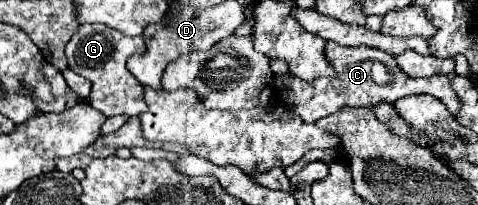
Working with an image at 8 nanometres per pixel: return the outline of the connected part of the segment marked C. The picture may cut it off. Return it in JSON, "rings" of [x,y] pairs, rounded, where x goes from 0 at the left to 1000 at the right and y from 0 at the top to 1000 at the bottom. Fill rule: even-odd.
{"rings":[[[695,200],[682,210],[682,288],[695,317],[695,337],[703,346],[703,376],[686,376],[686,385],[657,385],[653,424],[598,356],[577,376],[577,444],[590,454],[590,473],[598,473],[603,454],[603,493],[586,493],[594,502],[594,522],[611,532],[636,600],[661,600],[669,571],[682,571],[690,551],[699,551],[703,532],[711,532],[711,512],[736,512],[736,522],[787,522],[795,502],[812,502],[824,512],[837,473],[849,463],[879,463],[879,454],[900,454],[908,473],[916,473],[925,502],[933,502],[933,522],[941,532],[946,561],[958,551],[958,483],[950,473],[950,444],[941,424],[941,385],[937,376],[904,376],[904,385],[858,385],[845,376],[841,337],[828,317],[824,278],[795,249],[795,239],[778,239],[778,229],[711,229]]]}

